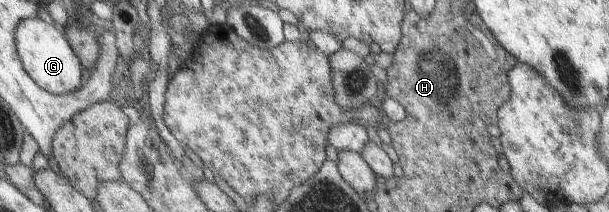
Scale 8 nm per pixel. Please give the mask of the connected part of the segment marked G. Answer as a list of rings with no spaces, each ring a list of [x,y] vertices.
[[[40,18],[24,19],[16,29],[16,48],[29,75],[54,94],[68,94],[81,89],[83,83],[83,67],[79,53],[68,37],[59,31],[53,22]]]

